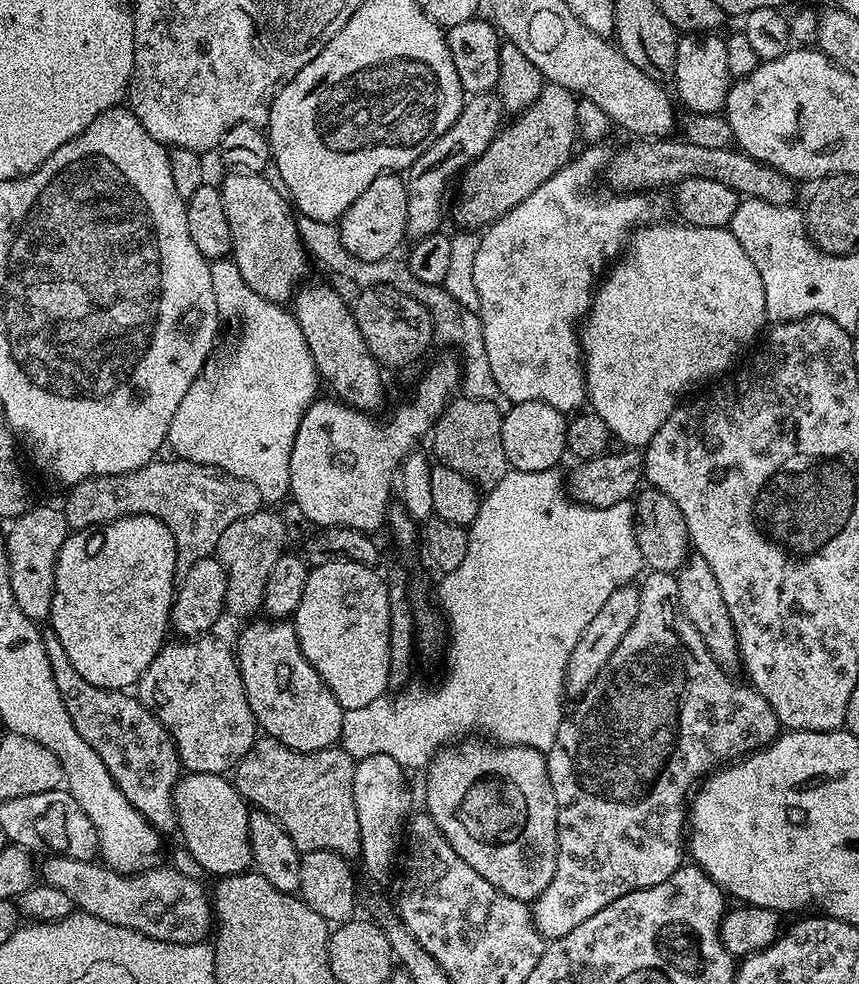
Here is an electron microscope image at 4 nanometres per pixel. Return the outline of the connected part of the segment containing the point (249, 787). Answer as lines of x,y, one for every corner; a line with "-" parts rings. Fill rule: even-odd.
261,735
236,765
234,783
253,809
270,814
281,824
302,854
326,850
345,858
356,858
360,855
360,831
358,810
354,806
355,769
356,761
339,746
323,748
317,752
299,752
272,736

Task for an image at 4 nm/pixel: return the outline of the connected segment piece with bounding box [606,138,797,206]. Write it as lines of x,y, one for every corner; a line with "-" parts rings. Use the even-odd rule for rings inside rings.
677,138
649,139
647,142
634,142
629,148
624,148
620,153
613,155
606,166
606,177
608,176
609,189
620,194
636,194
647,191
646,188
656,188
662,184
675,186
686,178
710,178
710,182
722,182
722,186
730,186
730,190
739,192
741,197
749,200
761,200
770,202
774,206
789,206
796,196
797,185
789,176
783,176
776,168
771,168
761,160
747,156
740,151
739,147
729,146
713,150
711,146
694,146
690,141

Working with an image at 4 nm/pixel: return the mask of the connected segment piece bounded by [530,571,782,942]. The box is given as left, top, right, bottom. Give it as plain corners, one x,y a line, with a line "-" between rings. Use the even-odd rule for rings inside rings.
649,571
647,575
639,581
638,614
635,615
630,630
626,630
626,638
618,642
618,650
610,654
598,678
594,678
594,682
584,691
583,696
575,701
576,709
573,712
571,709
565,715
564,721
558,726
558,738
554,738
554,746
550,746
546,753
550,786
554,786
554,802
558,806
558,858
554,878
550,878
550,886
546,886
546,890
542,890
542,894
538,894
538,898
531,901
530,909
534,926
548,942
570,934
574,926
582,926
586,918
594,918
594,914
610,906
610,902
634,890
666,882
666,878
670,878
670,874
679,870
686,860
686,821
690,811
690,797
697,785
721,766
735,762
761,748
767,748
782,732
780,719
774,714
770,702
766,702
766,698
762,698
762,694
758,694
751,684
739,684
738,681
731,680
728,677
731,675
723,666
714,662
710,650
706,650
706,642
702,642
702,634
698,634
698,630
680,610
680,595
675,575
654,571

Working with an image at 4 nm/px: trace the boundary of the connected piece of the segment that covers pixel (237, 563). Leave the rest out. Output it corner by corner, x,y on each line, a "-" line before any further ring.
261,510
250,514
246,518
238,518
238,522
230,522
230,526
226,526
226,530
222,530
222,538
218,538
218,546
214,555
226,570
226,582
228,585
226,586
224,607
229,617
232,615
252,618
263,609
266,578
270,578
270,570
274,570
274,562
278,562
278,558
283,556
286,551
284,539
288,536
288,528
284,525
283,518
276,513
276,510
268,511
272,512

